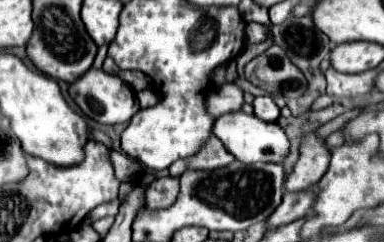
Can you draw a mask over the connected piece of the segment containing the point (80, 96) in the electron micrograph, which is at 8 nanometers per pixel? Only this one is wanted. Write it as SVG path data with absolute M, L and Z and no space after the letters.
M89 69L85 71L79 79L75 79L69 85L69 95L77 103L77 107L93 121L105 123L105 125L117 125L117 123L127 123L131 117L139 111L139 103L135 97L135 91L117 75L109 75L101 69Z

